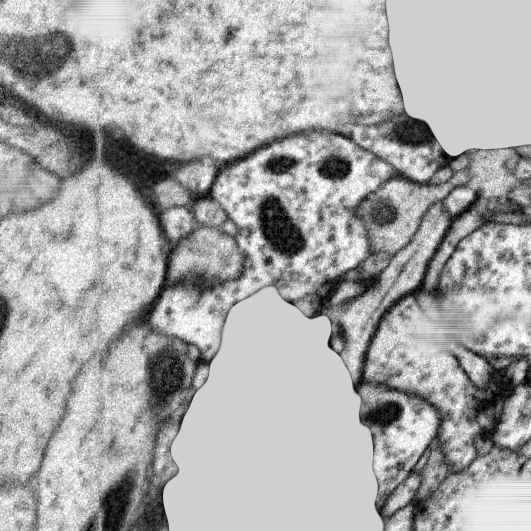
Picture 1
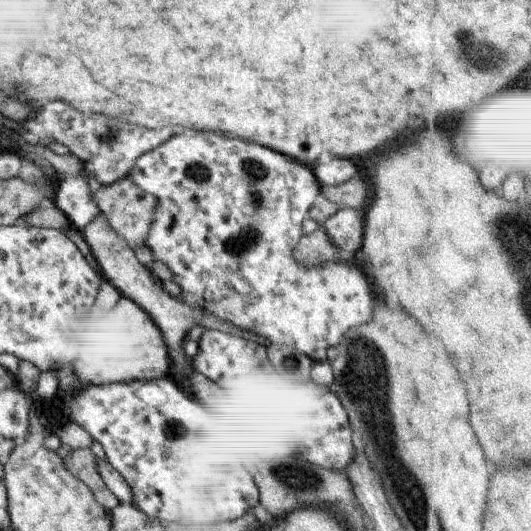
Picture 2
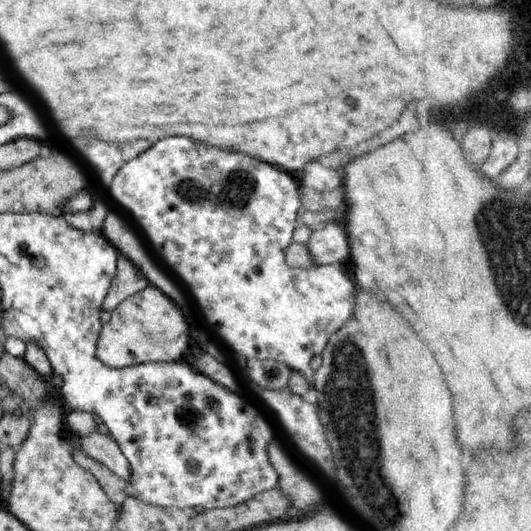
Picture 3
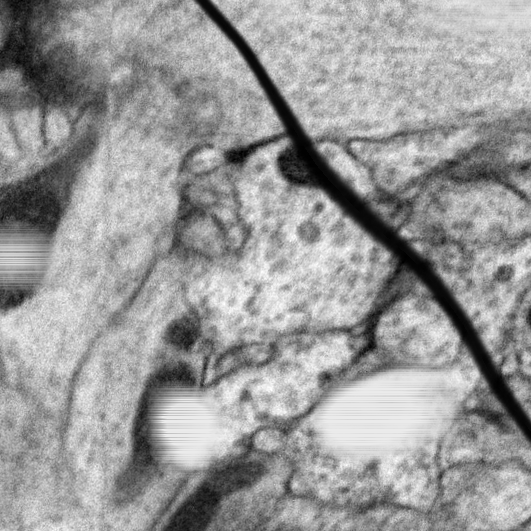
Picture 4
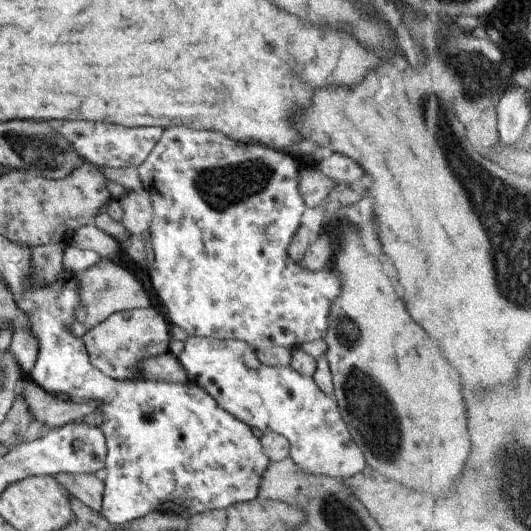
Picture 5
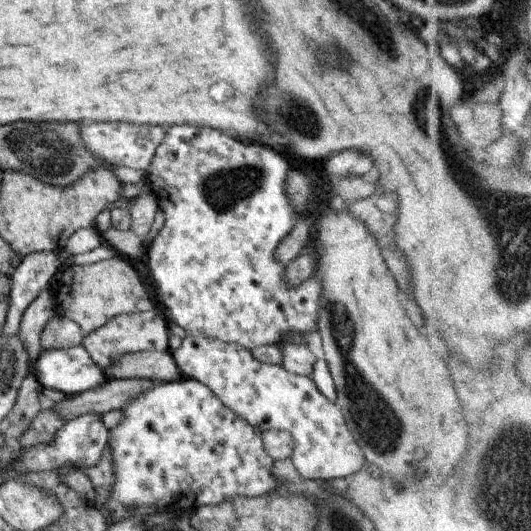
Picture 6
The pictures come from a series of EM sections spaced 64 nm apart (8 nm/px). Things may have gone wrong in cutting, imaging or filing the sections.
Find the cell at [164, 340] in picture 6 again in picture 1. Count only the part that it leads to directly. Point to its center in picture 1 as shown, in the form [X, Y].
[405, 354]

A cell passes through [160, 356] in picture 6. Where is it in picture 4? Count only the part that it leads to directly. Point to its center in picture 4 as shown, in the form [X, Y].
[368, 361]

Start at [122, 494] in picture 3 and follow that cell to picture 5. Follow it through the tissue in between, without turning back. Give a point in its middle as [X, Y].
[85, 487]

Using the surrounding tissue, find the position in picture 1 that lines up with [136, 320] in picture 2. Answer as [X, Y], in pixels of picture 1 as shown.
[394, 320]

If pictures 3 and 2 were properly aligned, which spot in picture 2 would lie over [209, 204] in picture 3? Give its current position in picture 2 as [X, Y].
[223, 193]

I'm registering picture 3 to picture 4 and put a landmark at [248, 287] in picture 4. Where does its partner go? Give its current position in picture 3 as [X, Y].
[275, 301]

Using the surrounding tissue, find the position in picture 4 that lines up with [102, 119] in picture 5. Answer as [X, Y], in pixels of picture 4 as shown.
[412, 129]

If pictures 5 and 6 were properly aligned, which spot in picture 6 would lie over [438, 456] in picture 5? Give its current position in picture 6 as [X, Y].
[438, 456]

